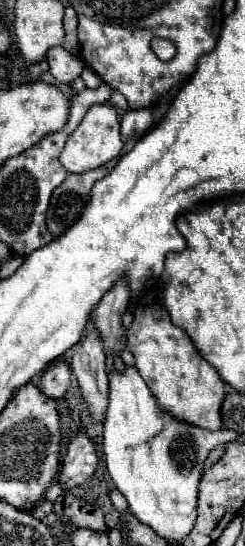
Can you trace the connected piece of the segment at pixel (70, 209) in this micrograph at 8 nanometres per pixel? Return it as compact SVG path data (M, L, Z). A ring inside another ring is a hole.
M109 164L99 166L91 172L83 174L69 174L61 186L51 196L49 210L47 210L47 230L59 238L65 230L69 230L77 218L81 218L85 206L91 198L91 188L97 180L109 174Z

